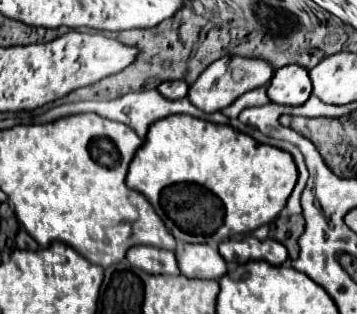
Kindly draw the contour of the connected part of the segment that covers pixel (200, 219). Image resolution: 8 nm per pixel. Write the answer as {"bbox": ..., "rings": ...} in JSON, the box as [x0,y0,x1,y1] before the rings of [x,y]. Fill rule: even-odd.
{"bbox":[126,114,298,244],"rings":[[[172,114],[154,122],[148,130],[142,146],[130,162],[126,184],[148,198],[176,240],[186,244],[208,244],[212,238],[222,242],[234,234],[246,234],[264,224],[270,224],[286,206],[296,178],[298,170],[288,152],[260,144],[252,136],[242,134],[232,126],[204,122],[188,114]],[[184,194],[188,194],[190,200],[182,200]]]}

